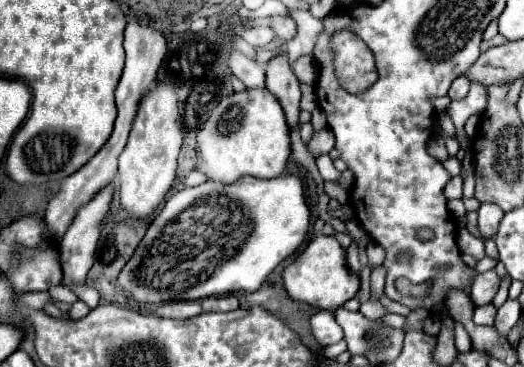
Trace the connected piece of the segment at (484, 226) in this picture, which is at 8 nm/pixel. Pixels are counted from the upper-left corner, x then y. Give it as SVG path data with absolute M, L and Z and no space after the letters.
M481 203L479 207L479 233L481 239L491 239L497 233L497 227L503 219L503 211L493 203Z

